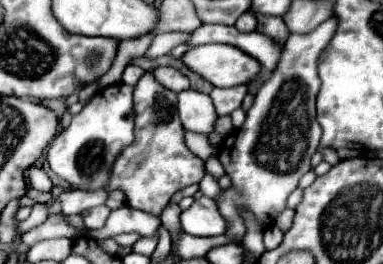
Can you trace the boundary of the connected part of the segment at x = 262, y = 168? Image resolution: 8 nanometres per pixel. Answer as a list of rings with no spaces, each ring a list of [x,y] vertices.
[[[329,18],[309,34],[291,34],[277,68],[255,94],[255,102],[247,112],[245,124],[223,138],[219,160],[231,178],[233,188],[223,190],[217,206],[231,222],[229,236],[243,238],[245,234],[243,220],[237,212],[239,208],[253,212],[263,226],[273,224],[277,214],[285,208],[287,196],[297,188],[299,178],[311,170],[309,162],[317,152],[321,138],[321,126],[315,120],[315,96],[321,86],[317,76],[317,58],[333,38],[335,26],[337,20]]]

